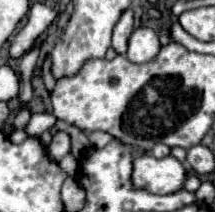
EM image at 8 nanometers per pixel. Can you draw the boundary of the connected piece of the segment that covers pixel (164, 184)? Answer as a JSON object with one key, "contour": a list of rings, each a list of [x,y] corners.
{"contour":[[[143,156],[133,162],[133,184],[137,188],[145,188],[153,194],[161,194],[161,196],[173,194],[185,186],[185,178],[187,178],[187,168],[175,156],[165,156],[159,160],[153,156]]]}

